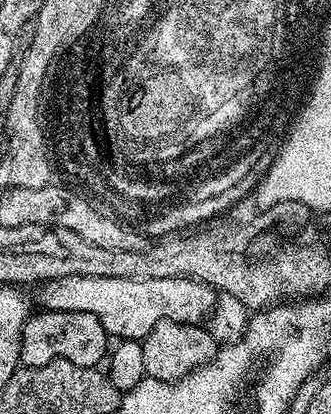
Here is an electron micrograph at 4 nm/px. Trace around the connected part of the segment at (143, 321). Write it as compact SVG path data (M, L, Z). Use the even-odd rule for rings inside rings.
M63 276L36 287L37 298L46 310L91 312L106 334L117 340L144 340L161 322L201 324L213 313L215 291L194 278L167 280L115 280L107 276Z

